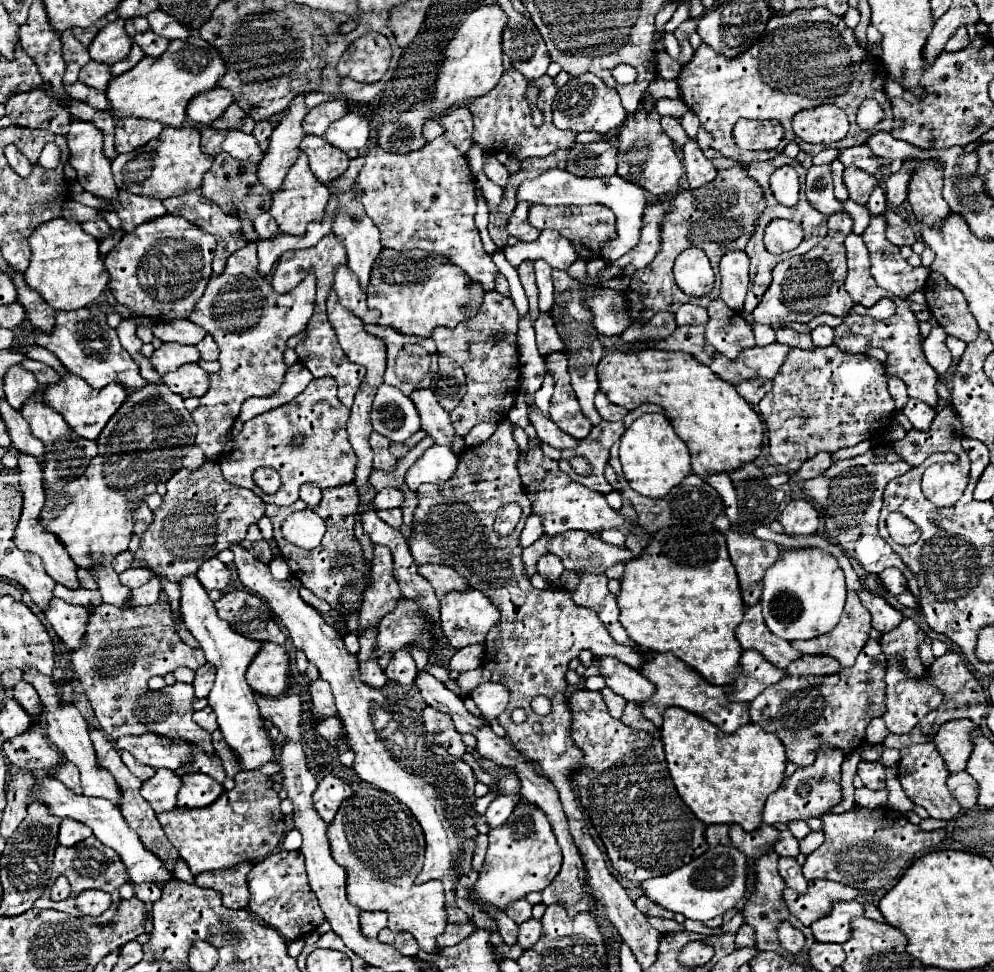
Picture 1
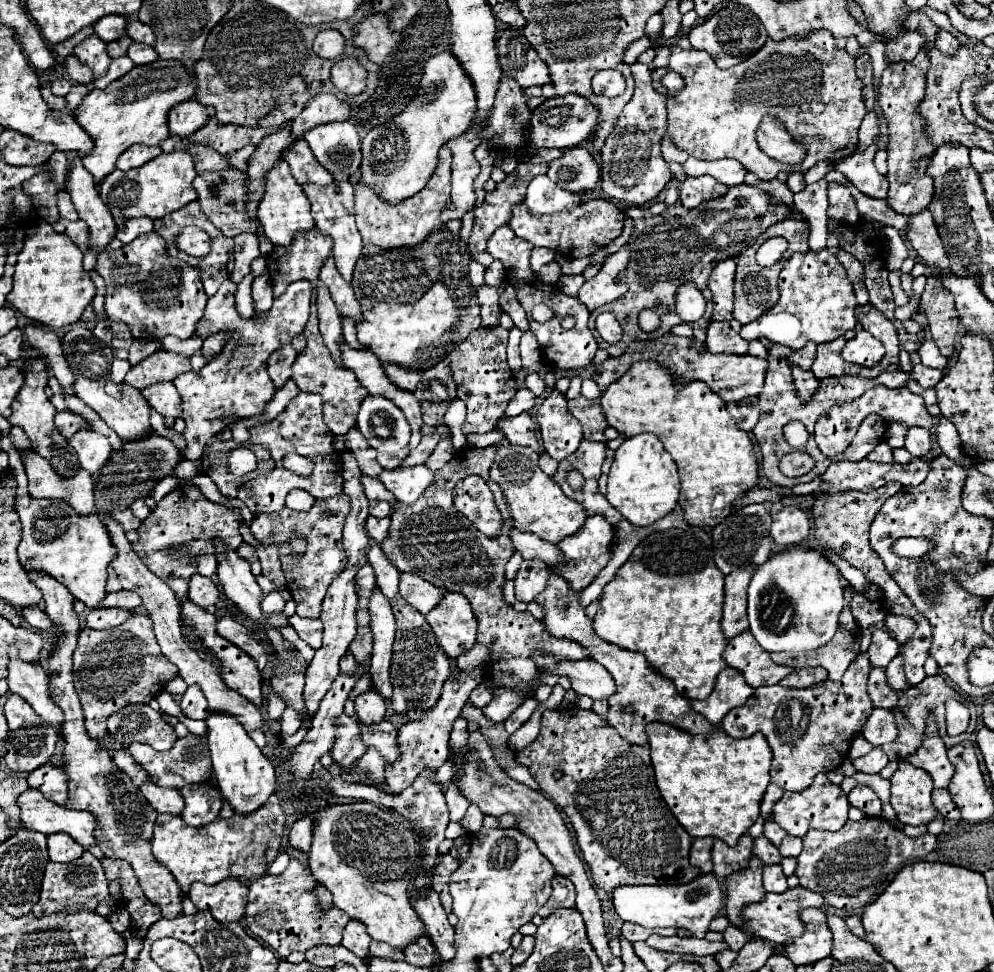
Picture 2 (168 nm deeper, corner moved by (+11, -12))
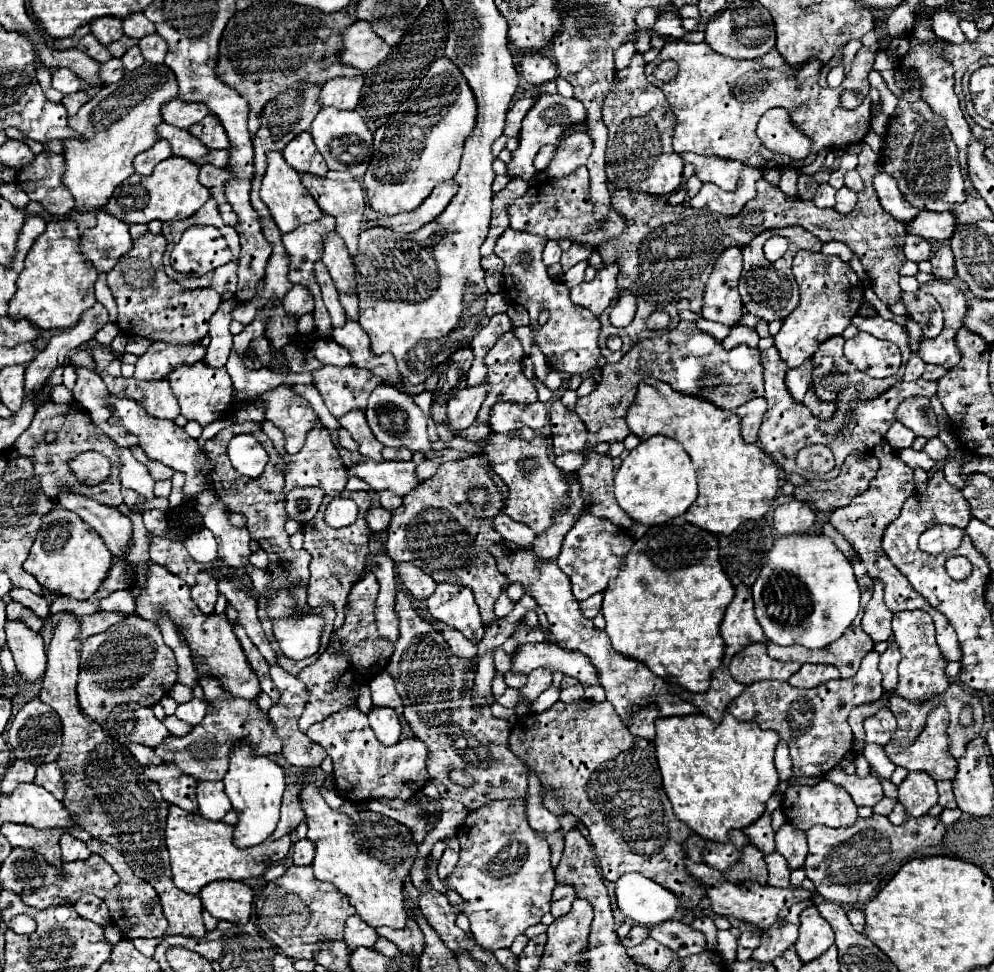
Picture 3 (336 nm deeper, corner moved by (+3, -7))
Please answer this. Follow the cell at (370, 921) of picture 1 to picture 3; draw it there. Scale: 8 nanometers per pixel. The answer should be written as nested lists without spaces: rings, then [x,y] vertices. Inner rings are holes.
[[[351,916],[351,918],[345,922],[343,942],[347,944],[349,950],[355,950],[355,948],[359,948],[359,946],[371,948],[371,946],[377,942],[377,938],[379,938],[377,932],[375,932],[369,924],[361,922],[359,916]]]

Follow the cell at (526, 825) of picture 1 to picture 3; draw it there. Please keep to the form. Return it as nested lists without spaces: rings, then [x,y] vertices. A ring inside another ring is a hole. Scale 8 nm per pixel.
[[[495,800],[469,812],[465,824],[459,828],[457,838],[461,842],[459,862],[447,876],[447,884],[463,898],[463,914],[469,918],[475,942],[485,950],[509,948],[511,942],[523,934],[529,926],[539,924],[541,916],[549,912],[551,892],[555,888],[555,874],[551,868],[551,850],[545,838],[541,838],[527,822],[525,800]]]

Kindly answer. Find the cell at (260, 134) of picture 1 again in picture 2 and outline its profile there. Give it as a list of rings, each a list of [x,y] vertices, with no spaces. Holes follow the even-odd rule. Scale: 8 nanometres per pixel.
[[[245,145],[245,149],[239,149],[239,151],[235,151],[233,155],[229,155],[231,167],[245,171],[245,169],[249,167],[249,157],[251,157],[251,153],[253,153],[253,147],[255,147],[255,145]]]

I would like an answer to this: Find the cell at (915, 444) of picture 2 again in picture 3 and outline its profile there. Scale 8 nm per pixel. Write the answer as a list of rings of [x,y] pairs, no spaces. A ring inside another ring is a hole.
[[[931,438],[931,440],[927,442],[927,446],[925,446],[925,452],[927,452],[935,462],[939,462],[939,460],[947,460],[947,456],[949,456],[947,446],[945,446],[939,438]]]

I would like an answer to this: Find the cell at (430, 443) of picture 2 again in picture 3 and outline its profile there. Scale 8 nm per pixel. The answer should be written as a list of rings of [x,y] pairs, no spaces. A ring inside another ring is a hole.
[[[485,382],[473,388],[463,388],[457,396],[453,396],[447,404],[447,414],[449,420],[455,420],[455,424],[449,424],[455,430],[467,428],[473,424],[483,400],[485,400],[485,392],[489,392],[489,388],[485,388]]]

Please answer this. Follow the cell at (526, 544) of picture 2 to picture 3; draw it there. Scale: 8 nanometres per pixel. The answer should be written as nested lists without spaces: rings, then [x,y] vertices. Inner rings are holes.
[[[497,514],[493,518],[493,528],[501,534],[501,538],[511,544],[511,546],[519,546],[519,548],[527,548],[531,546],[531,542],[535,540],[535,532],[525,526],[519,524],[515,520],[511,520],[507,514]]]

